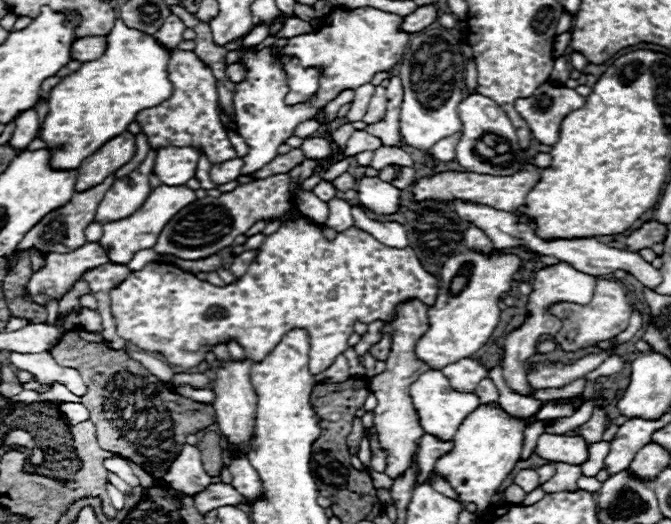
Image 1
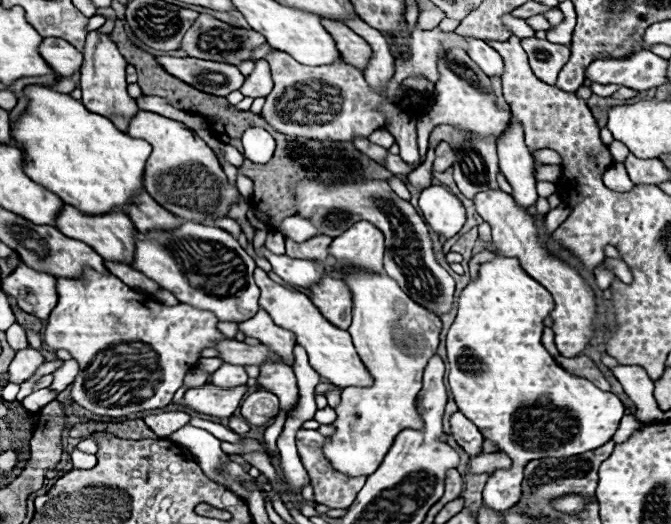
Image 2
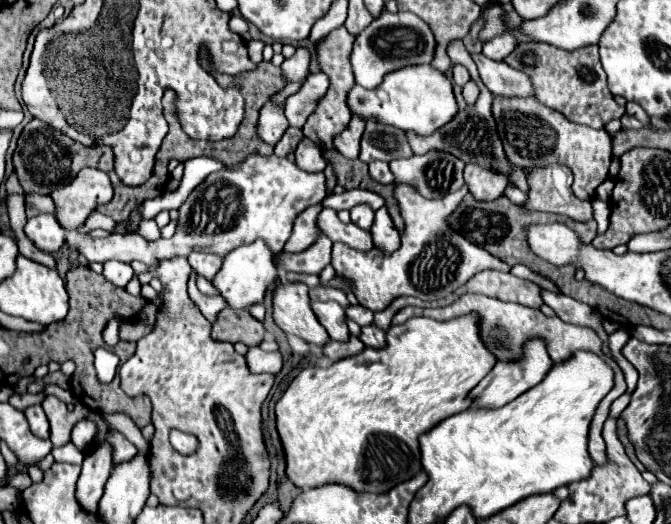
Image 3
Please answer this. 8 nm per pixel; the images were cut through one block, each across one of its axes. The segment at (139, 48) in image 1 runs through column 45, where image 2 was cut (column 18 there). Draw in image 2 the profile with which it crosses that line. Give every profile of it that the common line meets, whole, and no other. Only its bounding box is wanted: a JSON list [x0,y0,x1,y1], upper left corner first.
[14,86,152,216]

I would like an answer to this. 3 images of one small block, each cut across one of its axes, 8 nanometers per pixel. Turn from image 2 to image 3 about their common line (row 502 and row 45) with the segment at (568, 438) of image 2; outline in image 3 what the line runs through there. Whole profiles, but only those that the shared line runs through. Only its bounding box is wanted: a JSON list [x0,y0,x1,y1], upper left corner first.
[482,34,518,60]

